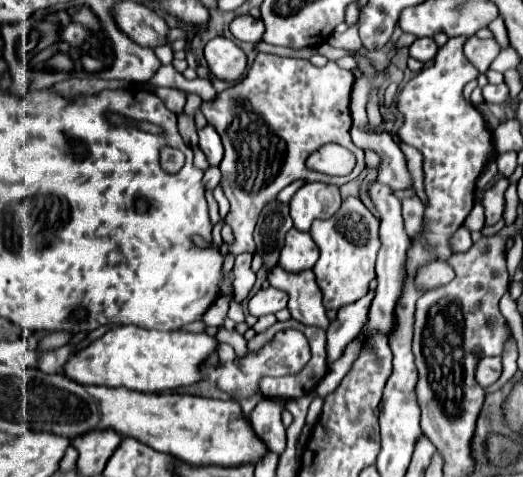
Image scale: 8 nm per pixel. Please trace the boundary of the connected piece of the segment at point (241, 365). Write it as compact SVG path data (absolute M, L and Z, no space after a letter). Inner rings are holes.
M287 329L287 331L279 331L261 351L249 353L245 359L235 359L227 365L219 365L217 369L211 369L207 377L213 379L217 383L217 387L227 391L231 397L235 397L235 395L237 397L249 397L259 389L259 379L263 375L269 375L269 377L295 375L305 367L309 357L311 357L311 351L309 351L305 335L301 331Z

